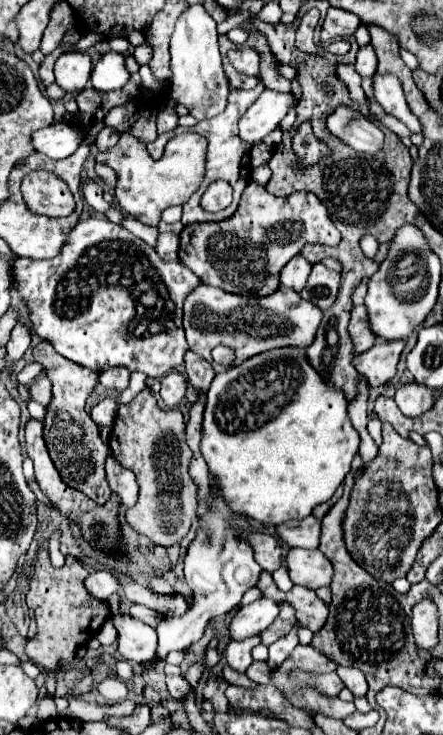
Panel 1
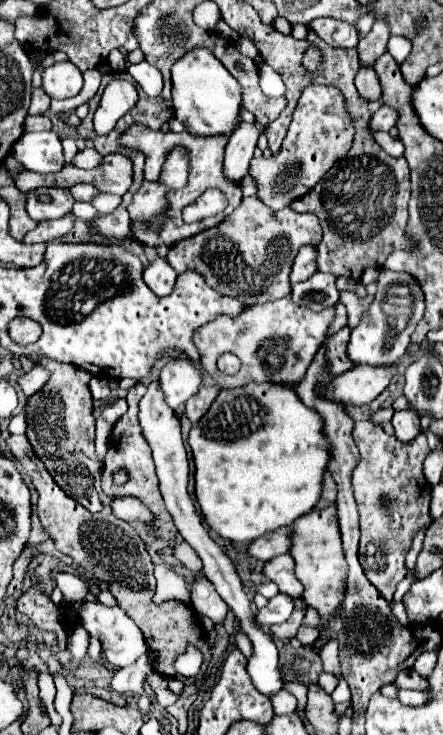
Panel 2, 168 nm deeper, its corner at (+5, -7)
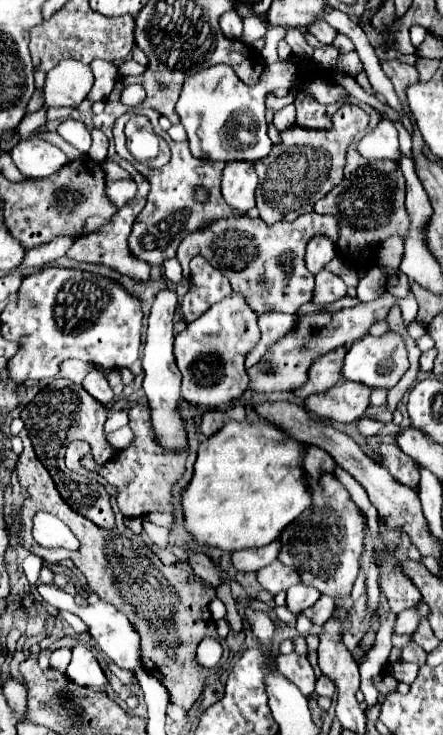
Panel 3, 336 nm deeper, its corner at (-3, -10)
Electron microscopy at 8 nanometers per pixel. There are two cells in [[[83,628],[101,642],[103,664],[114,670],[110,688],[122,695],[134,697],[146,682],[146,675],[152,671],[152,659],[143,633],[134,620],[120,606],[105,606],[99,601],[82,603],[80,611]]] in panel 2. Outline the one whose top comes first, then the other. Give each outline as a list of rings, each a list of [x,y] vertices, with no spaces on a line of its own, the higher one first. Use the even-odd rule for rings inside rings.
[[[88,601],[82,603],[80,613],[82,627],[87,630],[88,634],[95,636],[101,642],[103,664],[109,666],[111,670],[118,671],[134,665],[138,658],[148,653],[143,633],[141,633],[134,620],[120,606],[105,606],[99,601]]]
[[[148,653],[136,660],[134,665],[115,671],[110,678],[110,688],[122,695],[134,697],[139,694],[146,682],[146,675],[152,671],[152,659]]]

